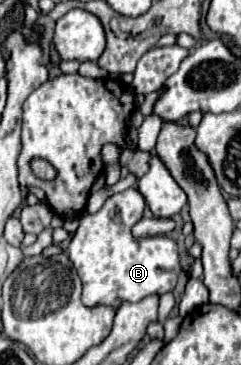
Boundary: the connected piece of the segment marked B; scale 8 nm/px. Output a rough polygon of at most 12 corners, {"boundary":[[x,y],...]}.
{"boundary":[[136,188],[80,218],[68,256],[84,306],[172,292],[174,242],[136,242]]}

